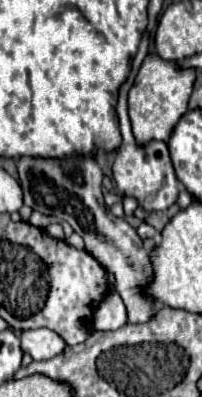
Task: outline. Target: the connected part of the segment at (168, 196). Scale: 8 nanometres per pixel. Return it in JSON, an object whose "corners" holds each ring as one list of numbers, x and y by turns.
{"corners":[[143,34,137,53,132,61,129,77,119,90,116,112,119,120,122,143,120,143,116,161,114,161,114,165,112,165,112,177,114,177,116,187,118,187,118,193,120,193,122,197,136,197,138,203,140,203,146,211,166,211,170,205,174,205,174,203,178,201,178,193,180,193,180,183,178,183,176,173,174,173,174,167,172,167,172,159,170,159,168,145,166,145,164,141,150,141,150,143,144,145,144,147,136,145,134,135,132,135,132,131,130,131,130,120,128,117,128,91,134,84,135,77,148,53,149,37,149,34]]}

